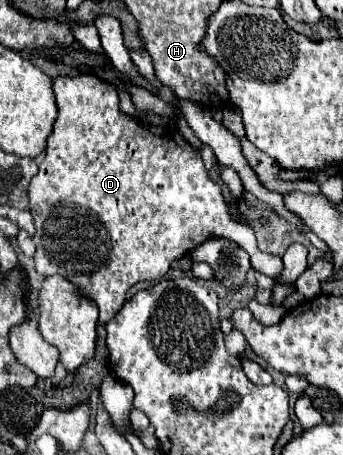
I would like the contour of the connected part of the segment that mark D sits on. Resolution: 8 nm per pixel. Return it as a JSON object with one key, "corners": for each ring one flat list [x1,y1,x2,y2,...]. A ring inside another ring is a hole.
{"corners":[[83,73,83,75,57,75,53,77,53,93,55,93,55,101,57,101,57,119,55,119,55,125,53,125,53,131,47,139,47,149,45,149,45,159,43,163,39,165,39,173,31,179,29,183,29,211,33,215,33,223,35,223,35,235,33,235,33,243,37,247,37,253,35,253,35,267,41,275,63,275,67,281,71,281,77,291,95,301,97,309,99,309,99,323,101,325,107,325,117,313,119,313,119,307,123,307,125,303,125,297,127,297,127,291,139,283,139,281,157,281,161,279,171,263,179,257,183,257,185,253,193,251,195,247,199,247,201,243,205,243,207,239,215,239,215,237,227,237,235,243,239,243,251,257,253,261,253,269,269,275,269,277,275,277,279,271,281,271,281,259,277,255,267,255,267,253,261,253,257,249,257,241,255,241,255,233,253,229,245,223,239,223,233,219,233,215,229,215,229,205,223,197,223,191,221,191,221,185,215,183,209,175,207,175,207,167,203,163,203,157,199,155,199,151,195,151,183,137,181,133,171,127,155,127,155,125,147,125,143,123,141,119,137,117,129,117,121,111,121,105,119,105,119,93,115,91,115,87,111,87,111,83,99,79,97,75,93,73]]}

